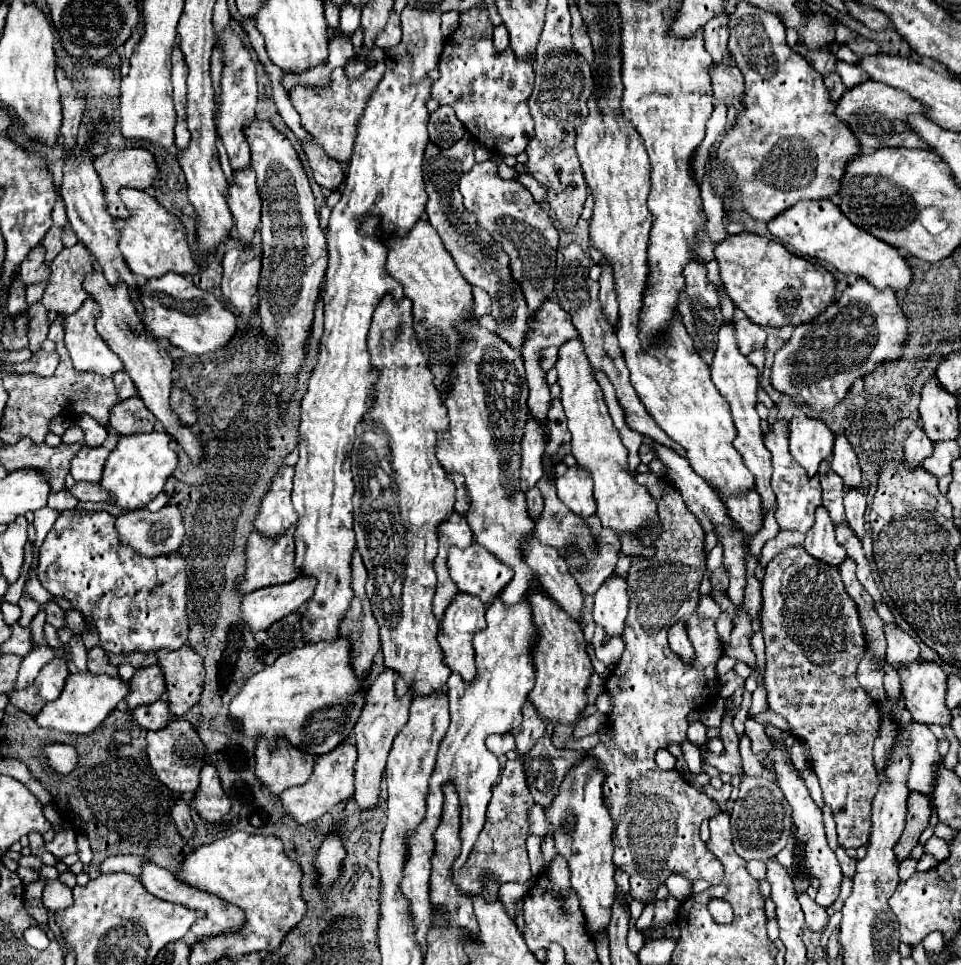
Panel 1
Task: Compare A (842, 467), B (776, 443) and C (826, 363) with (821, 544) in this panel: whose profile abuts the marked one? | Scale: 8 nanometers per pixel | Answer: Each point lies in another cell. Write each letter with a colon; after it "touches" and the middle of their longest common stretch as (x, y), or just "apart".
A: apart
B: touches (814, 518)
C: apart

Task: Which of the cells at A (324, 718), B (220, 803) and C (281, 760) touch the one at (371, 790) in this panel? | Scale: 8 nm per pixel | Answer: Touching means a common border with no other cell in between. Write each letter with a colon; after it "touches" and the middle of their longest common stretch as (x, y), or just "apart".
A: touches (361, 712)
B: apart
C: apart

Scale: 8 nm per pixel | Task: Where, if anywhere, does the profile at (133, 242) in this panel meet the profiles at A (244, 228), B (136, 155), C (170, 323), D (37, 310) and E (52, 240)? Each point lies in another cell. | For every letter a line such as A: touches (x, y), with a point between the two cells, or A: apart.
A: apart
B: touches (124, 203)
C: touches (169, 272)
D: apart
E: apart

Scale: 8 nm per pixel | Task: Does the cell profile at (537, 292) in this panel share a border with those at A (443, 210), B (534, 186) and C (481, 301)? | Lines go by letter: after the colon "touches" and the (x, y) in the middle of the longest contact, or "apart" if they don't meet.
A: touches (492, 238)
B: touches (530, 192)
C: apart

